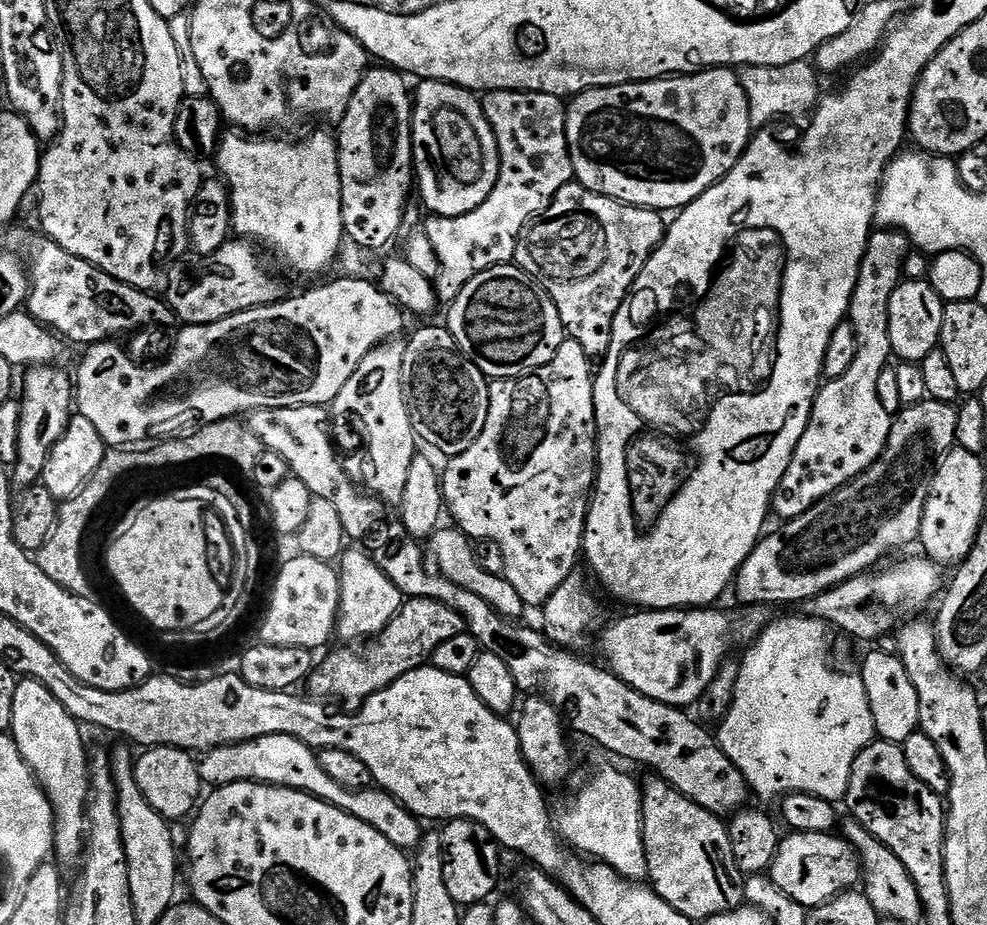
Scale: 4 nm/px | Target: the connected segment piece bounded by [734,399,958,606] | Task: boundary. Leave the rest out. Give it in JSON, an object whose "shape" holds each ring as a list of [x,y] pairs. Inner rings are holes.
{"shape":[[[923,400],[907,405],[893,419],[890,438],[884,447],[884,453],[870,465],[858,478],[818,502],[806,514],[787,521],[784,532],[777,536],[765,535],[757,544],[746,562],[736,571],[734,592],[744,606],[773,606],[772,604],[803,605],[805,600],[814,598],[837,584],[846,582],[851,576],[859,576],[875,569],[883,556],[904,548],[907,544],[915,545],[920,538],[922,514],[930,494],[930,486],[944,455],[956,443],[958,430],[957,409],[946,402]]]}

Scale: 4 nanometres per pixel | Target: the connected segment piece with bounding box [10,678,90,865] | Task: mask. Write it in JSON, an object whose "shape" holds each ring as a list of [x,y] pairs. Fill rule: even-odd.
{"shape":[[[21,679],[14,690],[10,735],[28,768],[36,774],[52,808],[56,823],[54,856],[57,861],[75,865],[86,852],[86,805],[90,752],[84,749],[81,725],[66,714],[62,702],[37,680]],[[60,859],[60,860],[59,860]],[[77,859],[77,860],[76,860]],[[76,860],[76,861],[75,861]]]}

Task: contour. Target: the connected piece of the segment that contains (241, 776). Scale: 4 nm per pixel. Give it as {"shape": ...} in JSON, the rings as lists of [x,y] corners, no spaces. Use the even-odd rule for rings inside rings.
{"shape":[[[266,734],[262,738],[254,738],[246,742],[224,744],[221,748],[205,751],[203,756],[204,761],[201,759],[198,764],[200,779],[205,785],[212,784],[208,786],[213,789],[230,786],[234,782],[254,782],[255,784],[273,784],[279,788],[293,788],[299,792],[309,792],[314,798],[326,802],[370,826],[374,826],[374,830],[378,830],[378,834],[382,834],[382,838],[386,838],[391,844],[398,846],[401,852],[405,854],[411,853],[420,845],[421,821],[411,812],[405,810],[389,792],[375,786],[362,789],[338,786],[338,782],[334,782],[334,778],[330,778],[330,774],[326,774],[326,770],[322,770],[322,762],[317,749],[298,742],[298,738],[286,734]]]}

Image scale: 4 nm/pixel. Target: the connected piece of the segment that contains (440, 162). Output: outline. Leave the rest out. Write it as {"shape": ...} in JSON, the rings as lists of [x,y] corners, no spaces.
{"shape":[[[420,80],[417,83],[417,88],[414,88],[414,107],[412,110],[412,162],[414,165],[414,180],[418,185],[418,192],[420,188],[420,200],[429,209],[427,210],[433,216],[461,216],[462,214],[470,214],[470,210],[478,210],[478,206],[482,206],[482,202],[486,202],[486,198],[490,198],[490,190],[494,190],[494,186],[498,182],[498,174],[500,173],[500,155],[498,154],[498,142],[494,138],[494,130],[490,126],[490,122],[484,113],[484,105],[473,93],[466,88],[460,88],[456,84],[448,84],[445,80]]]}

